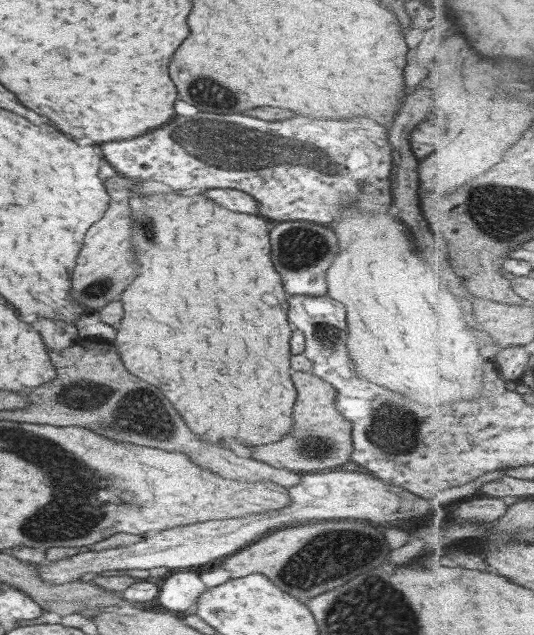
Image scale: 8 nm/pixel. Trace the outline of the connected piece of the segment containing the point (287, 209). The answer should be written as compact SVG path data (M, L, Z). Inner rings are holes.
M195 112L190 119L179 119L169 124L161 125L154 128L153 132L147 132L139 138L133 140L121 140L121 142L105 142L101 144L101 153L103 161L107 162L117 175L125 176L126 179L137 178L141 180L155 180L155 182L162 182L165 186L169 186L173 190L183 190L187 192L188 189L193 189L197 192L197 188L233 188L233 190L241 190L245 194L249 194L259 206L259 216L269 218L269 222L291 221L309 221L324 226L329 226L335 216L340 214L340 204L344 206L356 206L358 210L364 212L386 212L392 210L390 202L390 180L389 173L392 167L391 149L388 143L389 127L385 124L377 124L372 118L365 118L364 116L354 116L351 119L335 119L335 118L289 118L288 120L277 120L277 122L263 122L253 117L240 115L240 113L233 114L215 114L211 112L201 113Z

